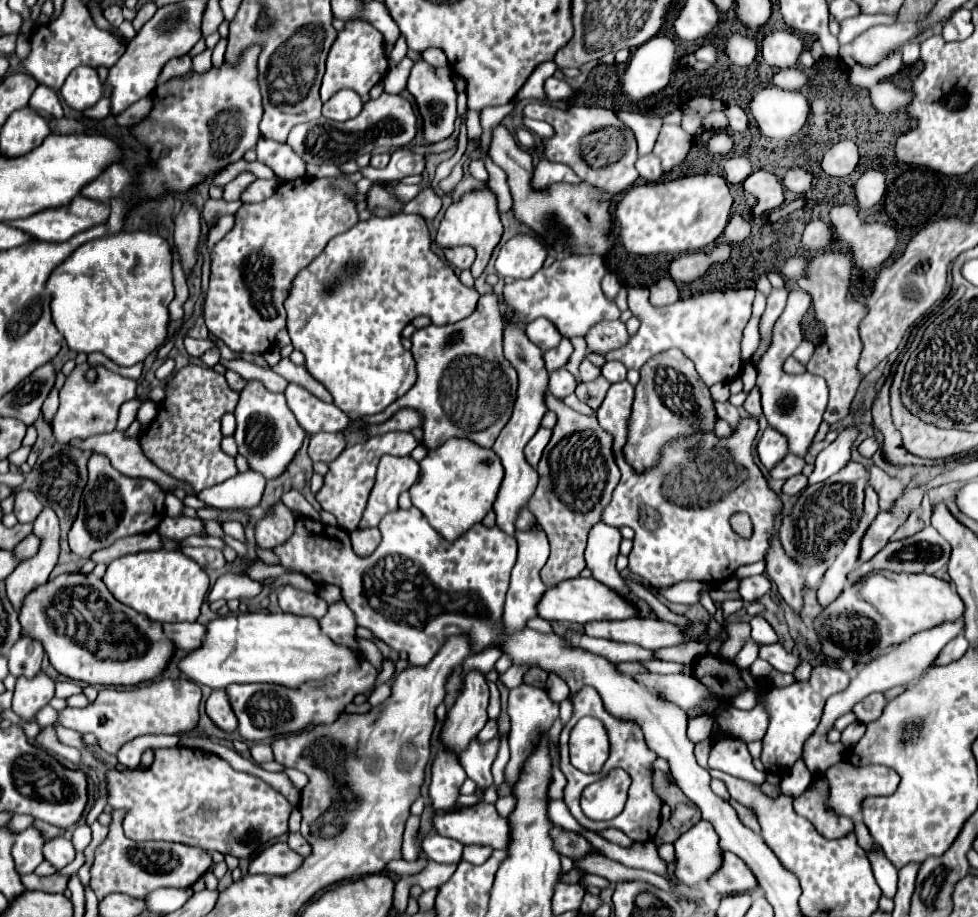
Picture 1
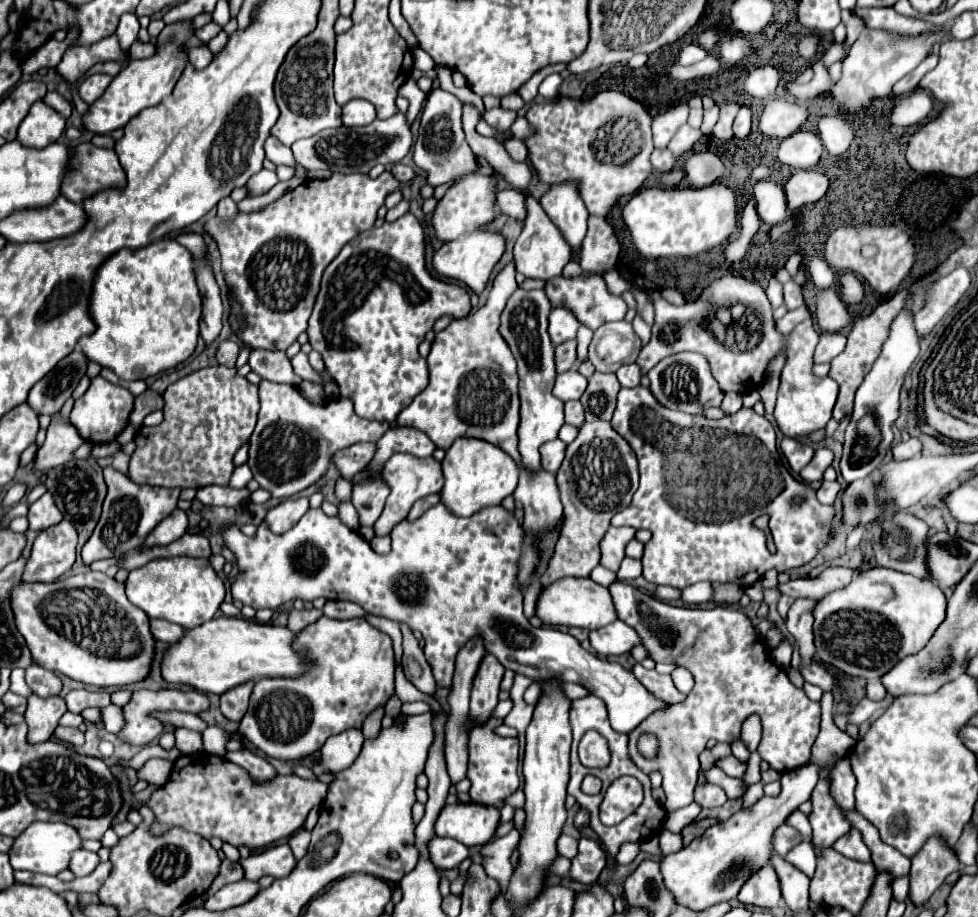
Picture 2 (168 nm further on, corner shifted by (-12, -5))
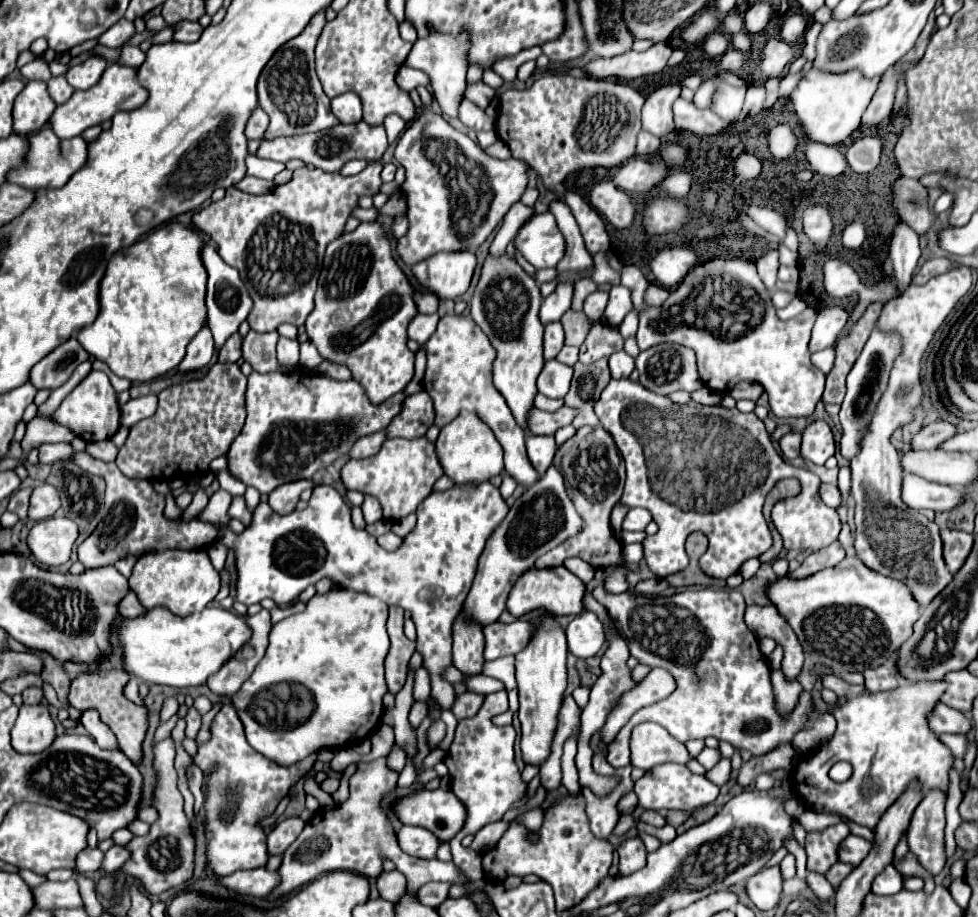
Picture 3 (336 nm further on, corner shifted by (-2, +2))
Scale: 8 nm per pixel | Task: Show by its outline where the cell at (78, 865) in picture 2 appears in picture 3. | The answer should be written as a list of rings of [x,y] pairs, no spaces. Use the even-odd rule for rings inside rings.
[[[85,848],[77,856],[77,870],[79,872],[97,872],[103,862],[103,852],[99,848]]]

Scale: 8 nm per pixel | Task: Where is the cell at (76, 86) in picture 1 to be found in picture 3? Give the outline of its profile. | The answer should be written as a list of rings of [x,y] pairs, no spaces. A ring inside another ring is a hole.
[[[91,56],[87,58],[83,64],[79,66],[71,66],[65,74],[67,82],[75,88],[75,90],[87,90],[91,86],[95,86],[95,82],[99,82],[103,70],[107,68],[107,60],[101,56]]]

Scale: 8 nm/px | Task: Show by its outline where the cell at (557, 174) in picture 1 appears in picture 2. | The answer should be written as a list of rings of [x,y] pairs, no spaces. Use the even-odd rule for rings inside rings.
[[[575,181],[551,185],[549,191],[541,197],[541,207],[547,213],[547,217],[561,229],[569,245],[573,249],[579,249],[587,233],[589,217],[589,211],[581,201],[579,185]]]

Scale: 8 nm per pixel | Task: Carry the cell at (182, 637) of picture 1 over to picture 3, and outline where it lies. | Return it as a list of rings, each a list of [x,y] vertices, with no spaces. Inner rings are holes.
[[[129,590],[121,602],[117,602],[117,612],[123,618],[135,618],[139,614],[143,614],[143,606],[137,600],[137,594],[133,590]]]

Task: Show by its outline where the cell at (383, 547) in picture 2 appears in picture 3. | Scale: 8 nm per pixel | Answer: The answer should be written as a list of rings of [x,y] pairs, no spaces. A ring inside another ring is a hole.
[[[387,532],[387,534],[383,534],[383,536],[379,536],[377,538],[377,542],[385,548],[385,550],[389,550],[389,552],[393,552],[393,550],[397,550],[399,546],[401,546],[401,538],[399,536],[395,536],[393,532]]]

